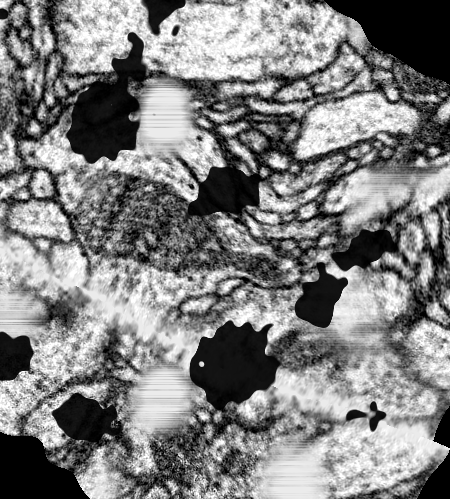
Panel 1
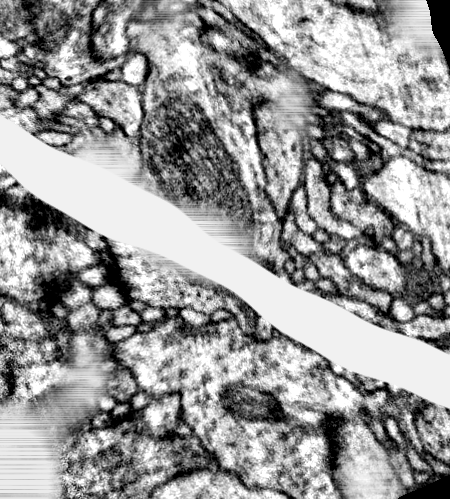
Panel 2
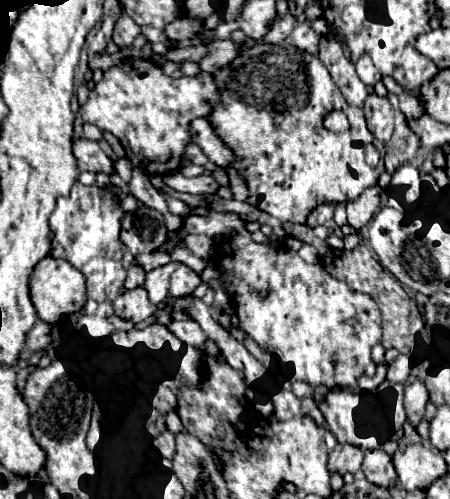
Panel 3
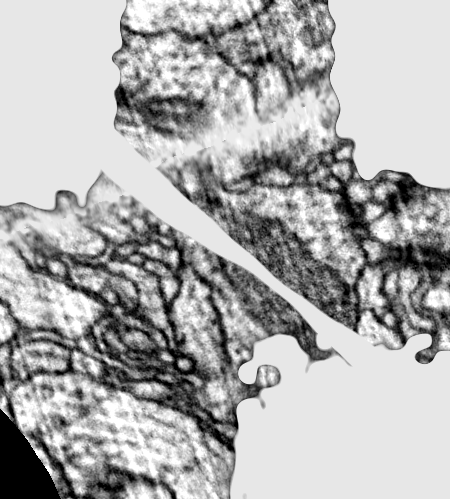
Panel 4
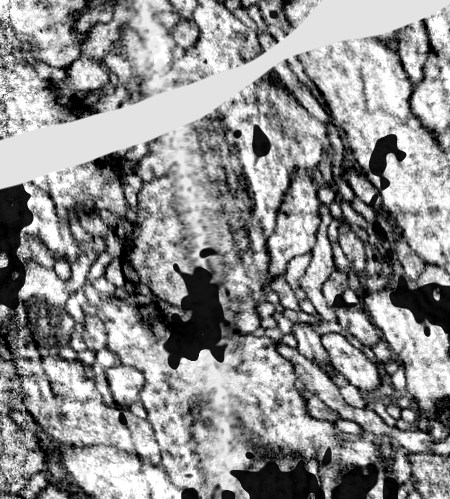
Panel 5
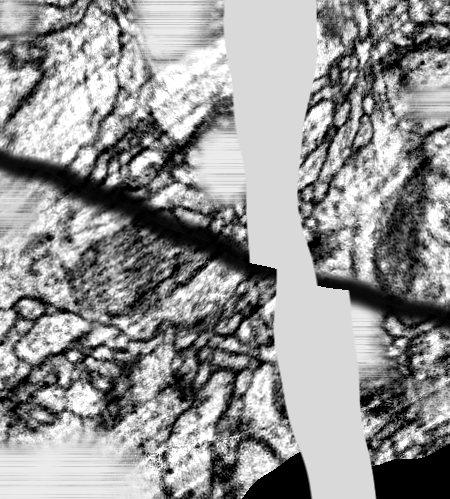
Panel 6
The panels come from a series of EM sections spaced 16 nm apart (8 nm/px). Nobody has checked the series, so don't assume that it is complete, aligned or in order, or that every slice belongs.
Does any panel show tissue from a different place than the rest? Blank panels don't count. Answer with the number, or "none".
3

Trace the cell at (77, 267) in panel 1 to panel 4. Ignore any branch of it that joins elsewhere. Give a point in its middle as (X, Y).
(368, 288)

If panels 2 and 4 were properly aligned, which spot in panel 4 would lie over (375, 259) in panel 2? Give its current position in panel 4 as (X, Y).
(79, 247)

